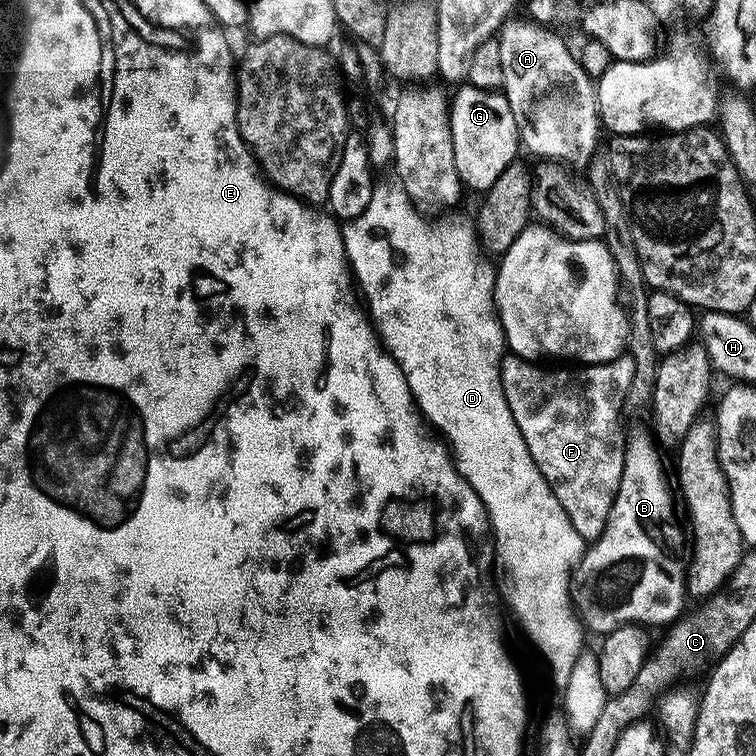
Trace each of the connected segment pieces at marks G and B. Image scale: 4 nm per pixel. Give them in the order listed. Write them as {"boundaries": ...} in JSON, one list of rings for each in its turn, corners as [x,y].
{"boundaries":[[[[471,84],[460,87],[449,105],[456,170],[467,189],[485,192],[506,166],[517,159],[521,143],[519,130],[509,102],[501,91],[481,89]]],[[[636,432],[627,437],[622,482],[614,498],[606,530],[602,530],[598,539],[587,545],[574,573],[574,604],[589,633],[607,634],[623,624],[668,626],[685,611],[689,567],[686,563],[686,532],[685,529],[684,532],[680,529],[680,524],[676,521],[676,508],[672,505],[674,492],[673,489],[672,492],[668,489],[664,464],[660,461],[659,450],[656,449],[657,441],[649,436],[644,432]]]]}

